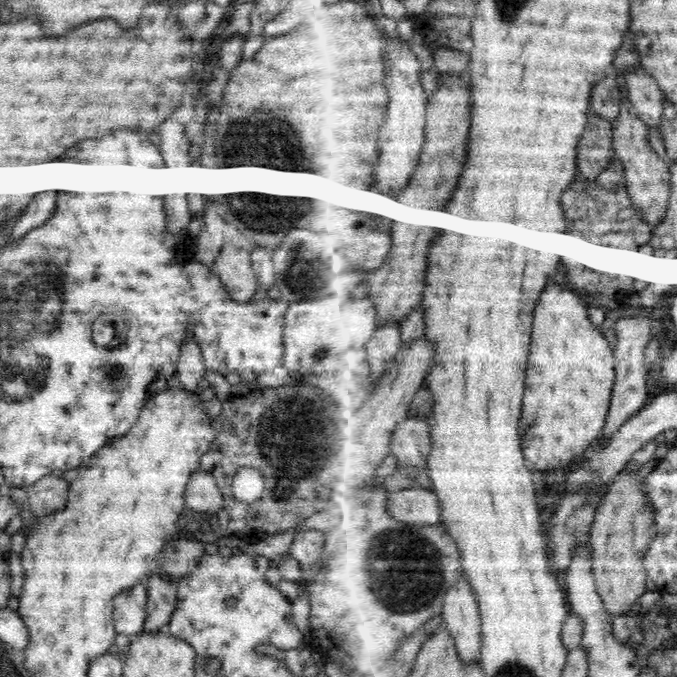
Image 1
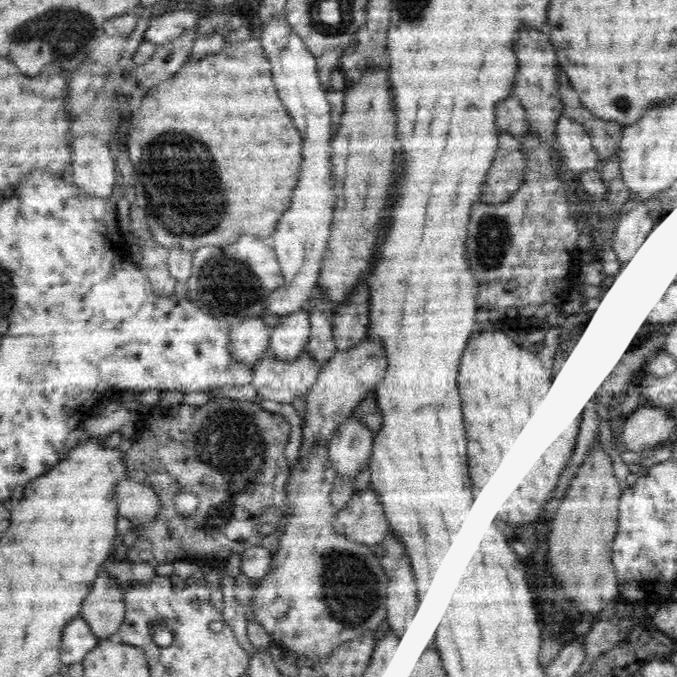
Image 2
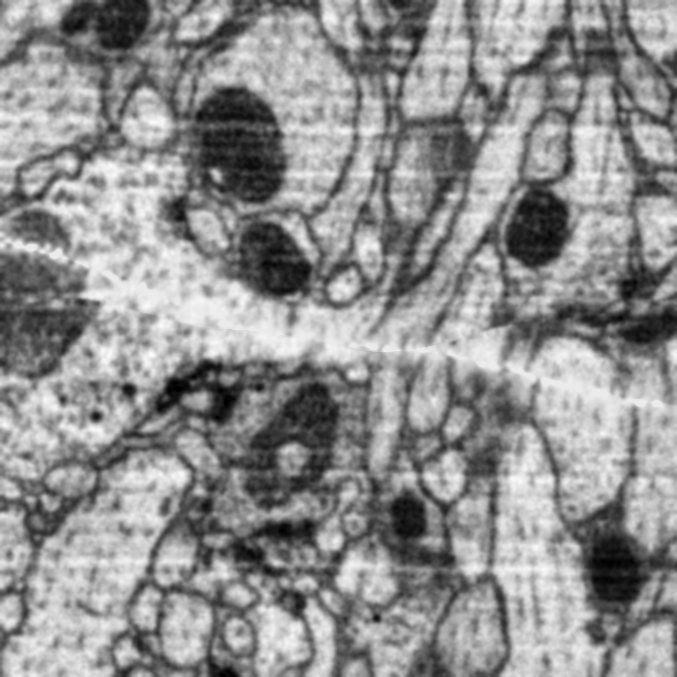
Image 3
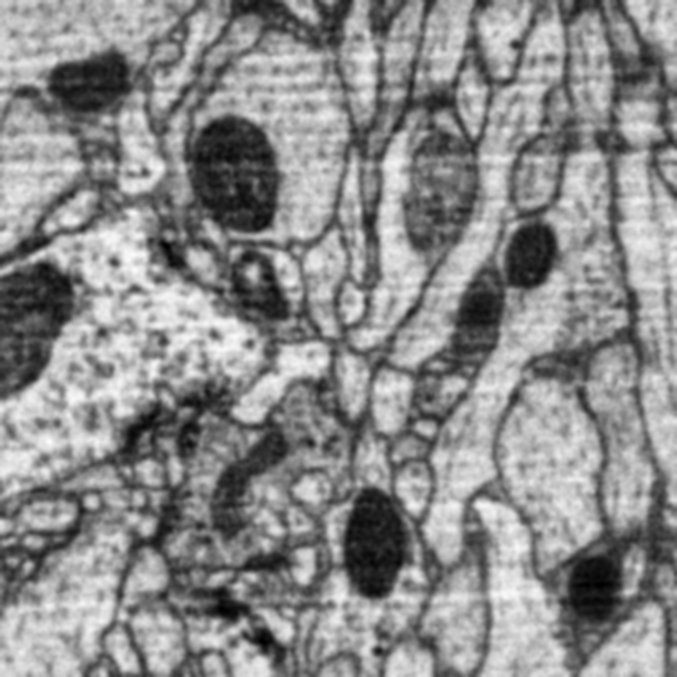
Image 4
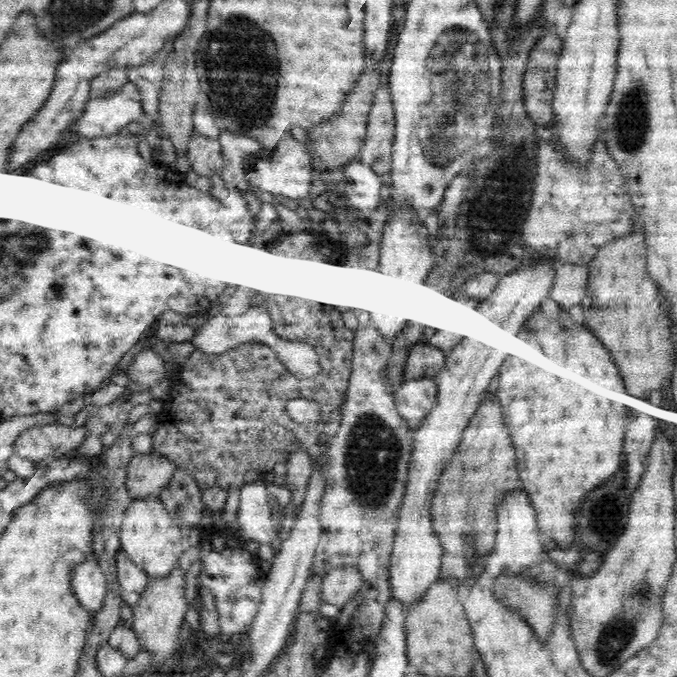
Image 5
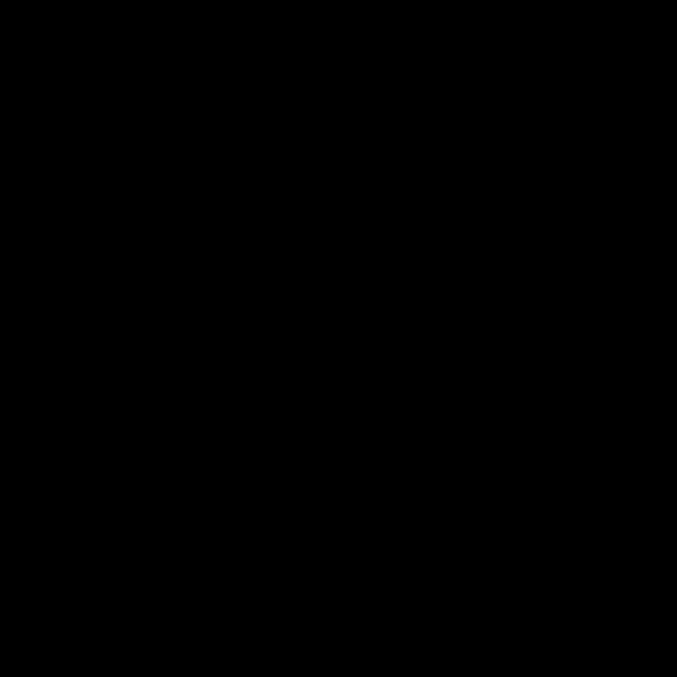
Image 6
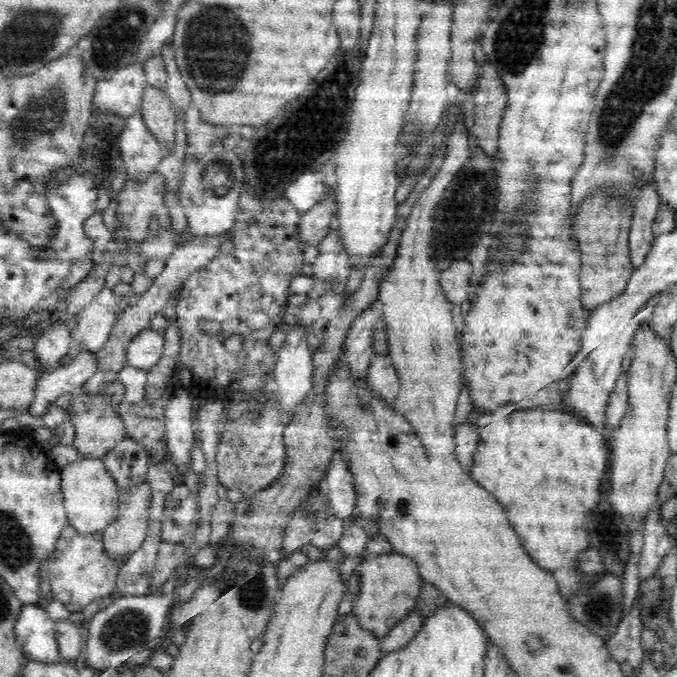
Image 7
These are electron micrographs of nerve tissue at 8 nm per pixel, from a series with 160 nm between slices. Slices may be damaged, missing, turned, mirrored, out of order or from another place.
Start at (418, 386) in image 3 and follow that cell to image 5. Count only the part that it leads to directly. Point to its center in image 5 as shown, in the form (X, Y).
(406, 259)

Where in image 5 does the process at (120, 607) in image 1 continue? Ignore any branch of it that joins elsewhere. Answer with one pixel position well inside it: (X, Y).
(133, 581)

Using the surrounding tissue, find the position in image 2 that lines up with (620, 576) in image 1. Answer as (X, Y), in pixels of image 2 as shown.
(582, 609)

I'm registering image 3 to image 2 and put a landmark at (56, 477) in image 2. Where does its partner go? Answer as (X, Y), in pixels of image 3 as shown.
(141, 452)

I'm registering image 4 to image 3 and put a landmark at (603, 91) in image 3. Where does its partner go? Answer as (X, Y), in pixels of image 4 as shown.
(596, 120)

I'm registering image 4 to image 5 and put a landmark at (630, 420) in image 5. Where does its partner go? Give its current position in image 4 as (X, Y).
(626, 495)

